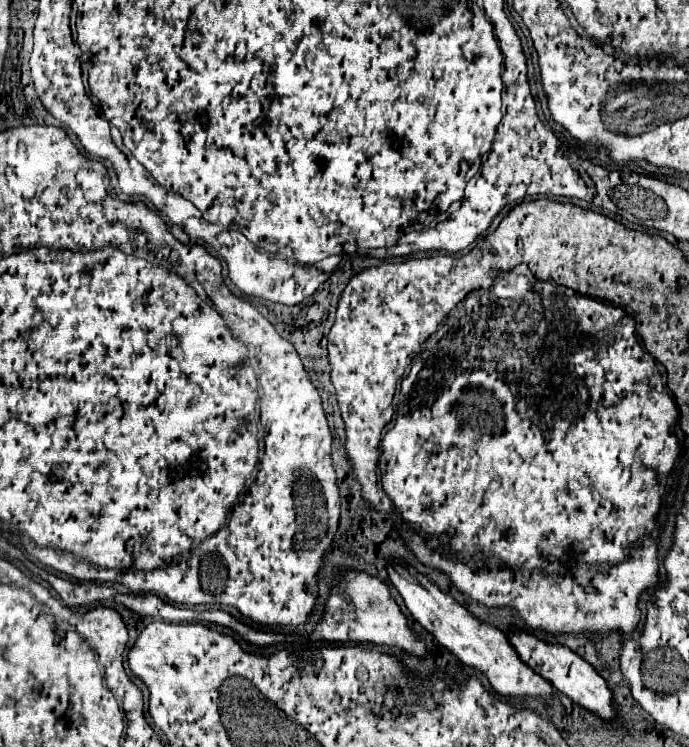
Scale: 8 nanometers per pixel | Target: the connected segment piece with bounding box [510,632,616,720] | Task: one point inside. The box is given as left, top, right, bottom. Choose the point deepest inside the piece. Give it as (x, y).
(569, 674)

